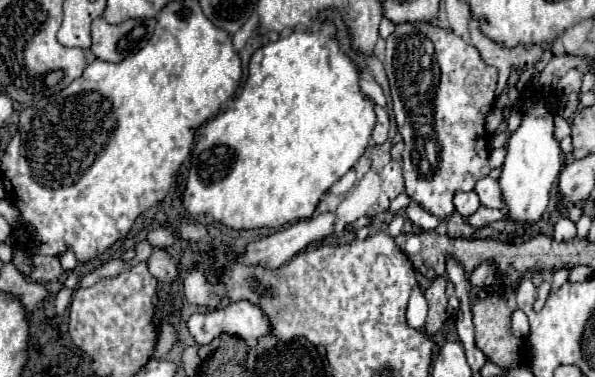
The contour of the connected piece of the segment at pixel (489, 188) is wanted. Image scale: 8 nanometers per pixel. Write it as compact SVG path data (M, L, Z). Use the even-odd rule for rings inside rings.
M482 177L480 181L476 181L474 191L478 193L478 197L480 197L480 203L482 203L482 205L486 205L486 207L496 207L496 209L500 209L500 207L502 207L498 181L494 181L494 179L490 179L490 177Z

